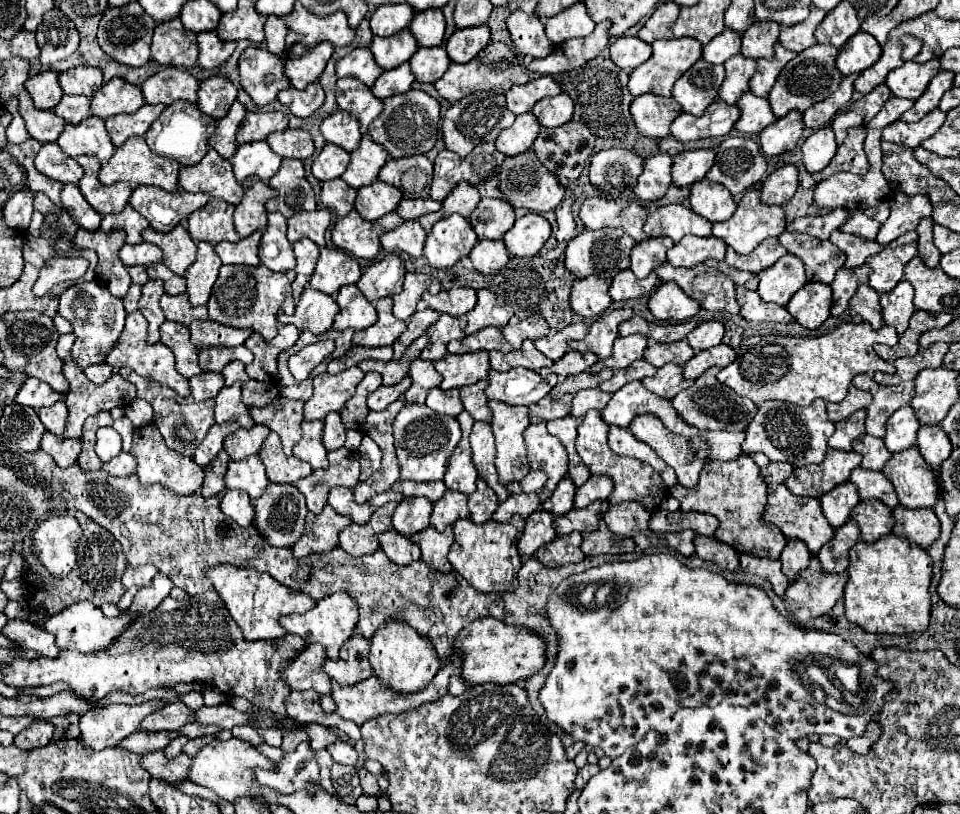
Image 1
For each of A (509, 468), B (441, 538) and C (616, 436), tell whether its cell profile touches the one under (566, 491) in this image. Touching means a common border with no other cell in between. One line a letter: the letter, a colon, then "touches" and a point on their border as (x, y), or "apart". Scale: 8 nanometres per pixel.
A: apart
B: apart
C: apart

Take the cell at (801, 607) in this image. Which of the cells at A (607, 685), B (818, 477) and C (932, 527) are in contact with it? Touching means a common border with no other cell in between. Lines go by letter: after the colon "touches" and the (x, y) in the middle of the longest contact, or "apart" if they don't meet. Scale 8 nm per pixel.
A: touches (793, 621)
B: apart
C: apart

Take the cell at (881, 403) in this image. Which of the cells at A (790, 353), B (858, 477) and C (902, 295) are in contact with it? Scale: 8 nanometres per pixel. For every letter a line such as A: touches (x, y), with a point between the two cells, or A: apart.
A: touches (860, 373)
B: apart
C: apart

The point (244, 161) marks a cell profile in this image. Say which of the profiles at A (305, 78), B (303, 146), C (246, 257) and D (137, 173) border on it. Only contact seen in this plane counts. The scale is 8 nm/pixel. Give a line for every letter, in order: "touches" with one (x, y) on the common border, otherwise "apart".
A: apart
B: touches (272, 149)
C: apart
D: apart

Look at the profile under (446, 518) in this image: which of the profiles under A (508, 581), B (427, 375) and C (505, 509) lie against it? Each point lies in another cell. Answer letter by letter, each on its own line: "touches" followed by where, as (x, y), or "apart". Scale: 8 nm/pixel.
A: touches (459, 519)
B: apart
C: apart

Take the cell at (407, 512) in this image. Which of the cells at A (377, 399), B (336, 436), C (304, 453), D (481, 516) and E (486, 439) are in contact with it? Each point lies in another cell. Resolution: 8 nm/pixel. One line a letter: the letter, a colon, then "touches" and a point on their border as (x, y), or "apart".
A: apart
B: apart
C: apart
D: apart
E: apart

